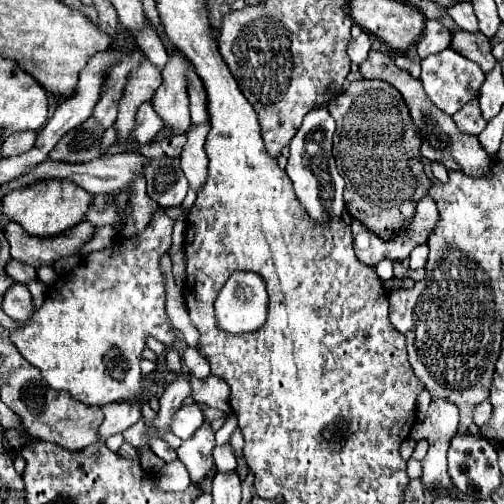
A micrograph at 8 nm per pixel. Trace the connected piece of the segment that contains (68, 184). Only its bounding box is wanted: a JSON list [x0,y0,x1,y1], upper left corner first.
[1,179,93,237]

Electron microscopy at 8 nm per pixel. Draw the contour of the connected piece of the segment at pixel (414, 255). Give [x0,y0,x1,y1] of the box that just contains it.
[409,245,429,269]

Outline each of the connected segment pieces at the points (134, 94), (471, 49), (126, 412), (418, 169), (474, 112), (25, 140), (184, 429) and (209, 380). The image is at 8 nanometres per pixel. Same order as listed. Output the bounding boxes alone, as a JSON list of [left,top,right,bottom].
[[117,59,161,143],[451,27,495,73],[99,403,141,439],[327,79,431,239],[453,99,487,135],[1,131,35,157],[171,403,205,439],[191,377,231,411]]

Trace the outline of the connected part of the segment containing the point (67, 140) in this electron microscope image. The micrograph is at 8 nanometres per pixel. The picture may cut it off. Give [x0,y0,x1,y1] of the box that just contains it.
[51,117,103,163]

